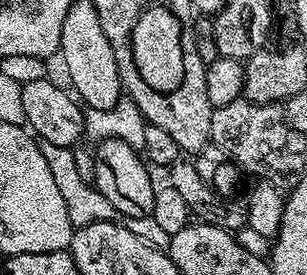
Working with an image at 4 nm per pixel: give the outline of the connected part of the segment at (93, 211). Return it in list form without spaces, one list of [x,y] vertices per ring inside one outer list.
[[[40,141],[39,148],[41,155],[45,156],[45,161],[49,164],[54,183],[57,184],[58,191],[61,192],[62,199],[65,200],[66,211],[69,212],[69,220],[75,228],[88,226],[94,222],[115,222],[121,228],[129,228],[129,232],[137,232],[137,236],[141,236],[149,244],[153,244],[161,251],[166,251],[170,247],[171,235],[158,226],[155,218],[125,216],[121,212],[117,212],[117,208],[113,208],[113,204],[109,204],[109,200],[105,200],[105,196],[101,196],[99,189],[89,181],[88,175],[86,178],[79,171],[79,162],[75,159],[74,154],[76,151],[72,147],[58,146],[57,144]]]

